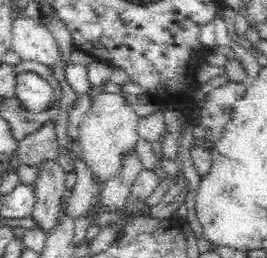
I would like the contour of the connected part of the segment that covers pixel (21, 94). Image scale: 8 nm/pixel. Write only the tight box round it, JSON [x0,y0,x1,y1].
[16,71,52,112]

